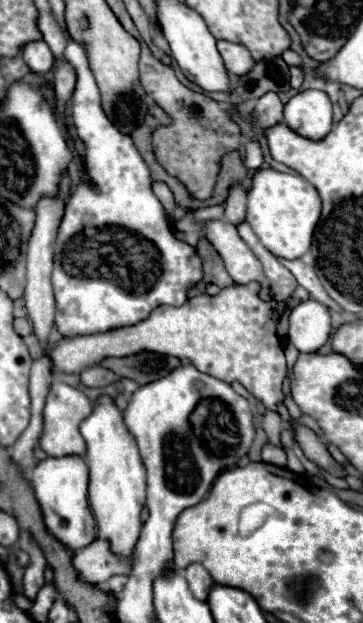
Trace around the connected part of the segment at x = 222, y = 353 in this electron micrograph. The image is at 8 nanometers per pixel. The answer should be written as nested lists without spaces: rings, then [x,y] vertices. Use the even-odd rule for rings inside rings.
[[[257,280],[249,284],[231,284],[215,296],[199,294],[189,298],[183,306],[159,306],[147,320],[129,328],[63,338],[49,352],[53,370],[81,372],[109,356],[129,356],[143,350],[161,352],[179,360],[187,358],[197,370],[215,378],[221,376],[219,380],[227,384],[241,382],[267,410],[277,412],[279,404],[283,404],[283,380],[287,376],[287,360],[277,338],[277,324],[285,306],[273,298],[273,292],[269,292],[269,300],[259,298],[261,288]]]

